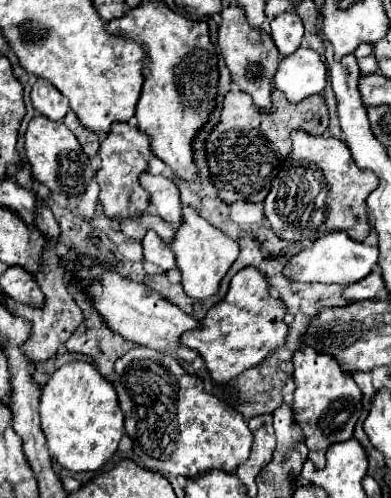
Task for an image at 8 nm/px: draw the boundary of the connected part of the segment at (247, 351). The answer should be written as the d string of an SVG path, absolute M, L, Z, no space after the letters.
M245 267L233 277L227 297L209 309L203 327L185 333L181 343L201 353L215 383L229 383L285 345L289 333L289 325L283 321L285 315L287 307L279 297L273 297L265 273L255 267Z

